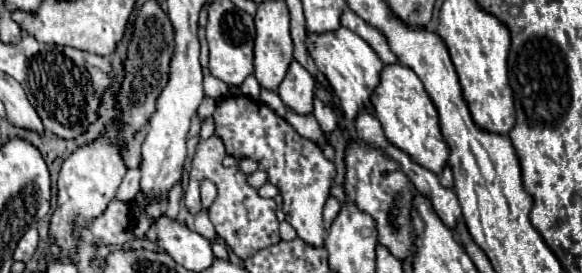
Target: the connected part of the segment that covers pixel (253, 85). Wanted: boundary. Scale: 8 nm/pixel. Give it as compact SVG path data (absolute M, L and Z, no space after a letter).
M249 75L241 85L239 85L241 93L247 95L247 97L253 97L253 99L259 99L259 83L253 75Z

